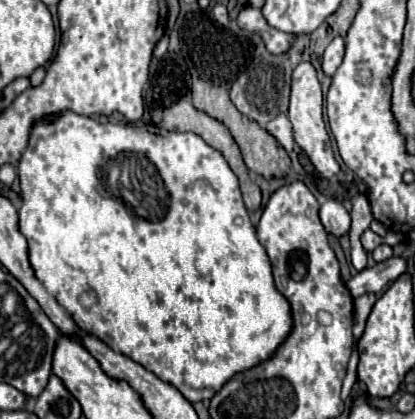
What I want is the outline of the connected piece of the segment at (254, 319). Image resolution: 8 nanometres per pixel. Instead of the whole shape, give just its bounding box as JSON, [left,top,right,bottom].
[18,111,292,403]

